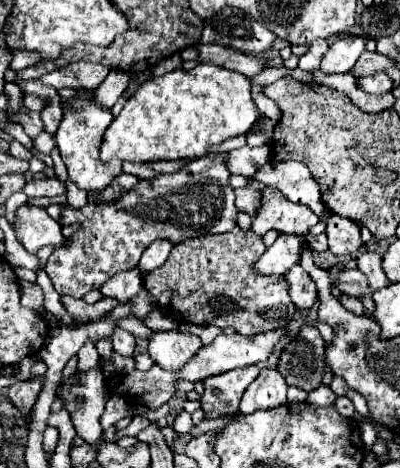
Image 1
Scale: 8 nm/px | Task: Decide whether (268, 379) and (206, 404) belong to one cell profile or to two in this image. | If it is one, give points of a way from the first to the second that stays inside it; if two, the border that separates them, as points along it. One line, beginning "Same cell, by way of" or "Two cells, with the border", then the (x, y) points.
Two cells, with the border (238, 413), (239, 402), (243, 397), (243, 392), (259, 375), (260, 370)

